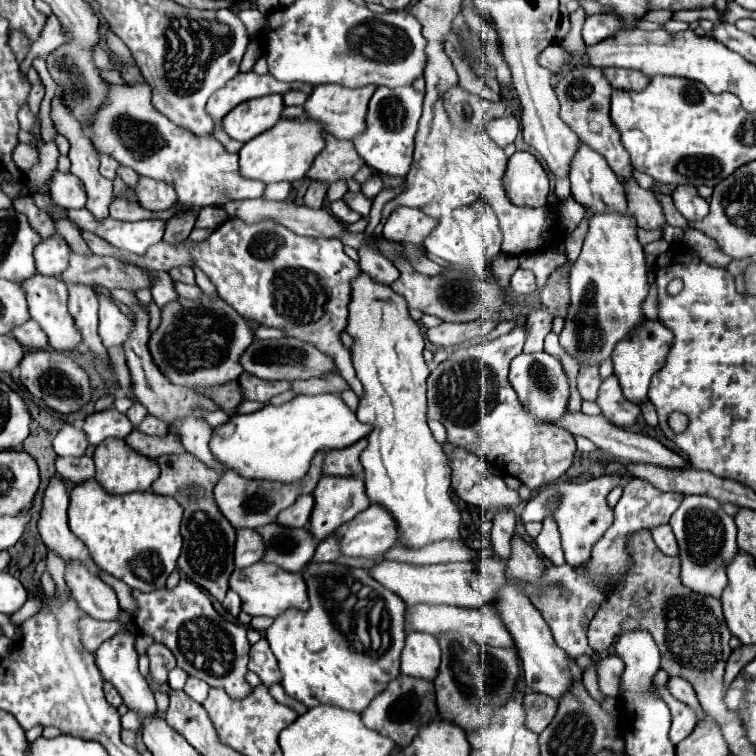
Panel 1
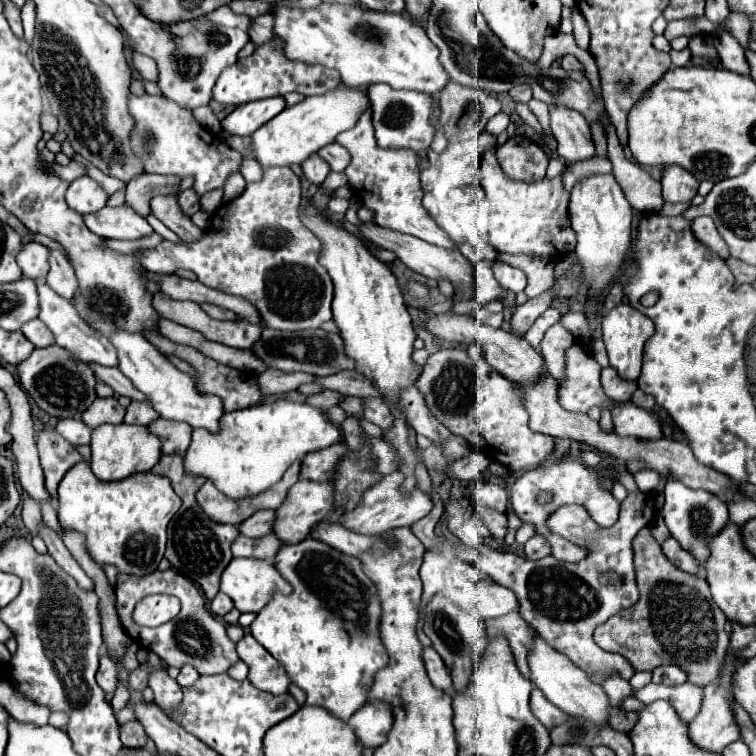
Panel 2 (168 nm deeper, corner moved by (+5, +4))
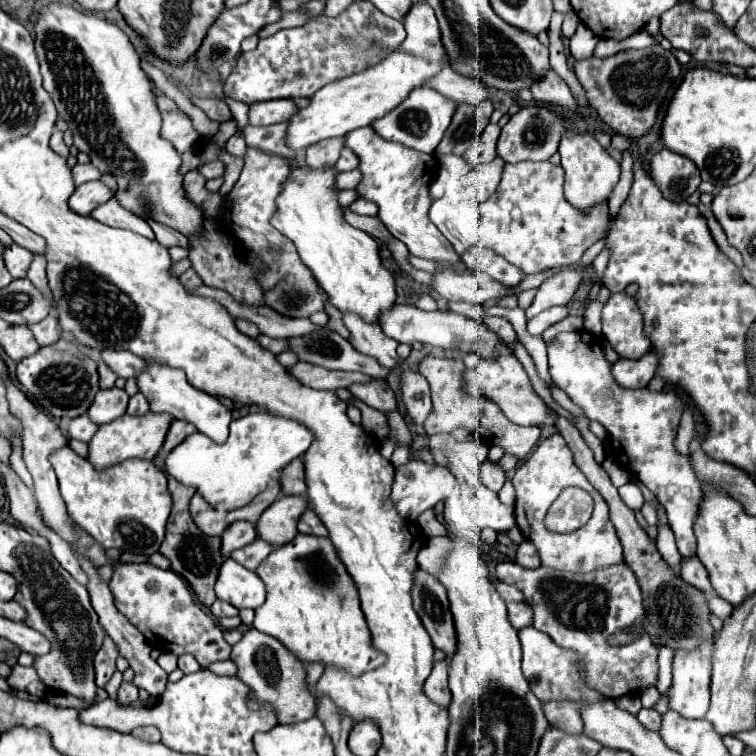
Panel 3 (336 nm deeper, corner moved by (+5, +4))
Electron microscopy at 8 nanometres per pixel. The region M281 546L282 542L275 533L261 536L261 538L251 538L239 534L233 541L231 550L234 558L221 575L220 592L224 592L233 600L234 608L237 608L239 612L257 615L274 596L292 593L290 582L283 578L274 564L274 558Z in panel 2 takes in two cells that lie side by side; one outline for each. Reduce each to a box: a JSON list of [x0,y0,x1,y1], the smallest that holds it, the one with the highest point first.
[[231,534,282,561],[220,557,292,615]]

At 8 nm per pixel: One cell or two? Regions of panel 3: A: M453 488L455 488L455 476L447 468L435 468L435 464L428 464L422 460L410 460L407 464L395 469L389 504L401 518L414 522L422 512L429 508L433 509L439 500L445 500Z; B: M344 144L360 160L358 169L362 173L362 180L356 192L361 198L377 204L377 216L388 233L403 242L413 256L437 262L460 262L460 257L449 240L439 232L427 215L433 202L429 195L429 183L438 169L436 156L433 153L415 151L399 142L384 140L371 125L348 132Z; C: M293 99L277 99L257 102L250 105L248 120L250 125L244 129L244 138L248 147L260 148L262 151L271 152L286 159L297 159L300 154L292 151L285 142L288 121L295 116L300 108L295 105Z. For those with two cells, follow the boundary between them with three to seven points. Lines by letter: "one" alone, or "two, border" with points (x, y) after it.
A: one
B: one
C: two, border (287, 122), (283, 121), (265, 126), (250, 125)

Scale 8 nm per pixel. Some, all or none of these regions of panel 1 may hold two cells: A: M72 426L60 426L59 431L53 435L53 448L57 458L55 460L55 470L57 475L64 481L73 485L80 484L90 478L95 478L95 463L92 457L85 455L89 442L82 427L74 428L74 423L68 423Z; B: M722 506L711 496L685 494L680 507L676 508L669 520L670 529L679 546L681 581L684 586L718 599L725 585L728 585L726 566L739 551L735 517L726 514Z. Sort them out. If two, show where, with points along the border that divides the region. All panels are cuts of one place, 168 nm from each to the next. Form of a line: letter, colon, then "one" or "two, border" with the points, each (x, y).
A: two, border (84, 455), (70, 456), (57, 456)
B: one

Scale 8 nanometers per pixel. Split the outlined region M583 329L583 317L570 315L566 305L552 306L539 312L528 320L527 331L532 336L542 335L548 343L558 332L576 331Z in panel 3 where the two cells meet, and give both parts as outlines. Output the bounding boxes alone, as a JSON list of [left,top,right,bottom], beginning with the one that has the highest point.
[[527,305,570,336],[543,315,583,343]]

